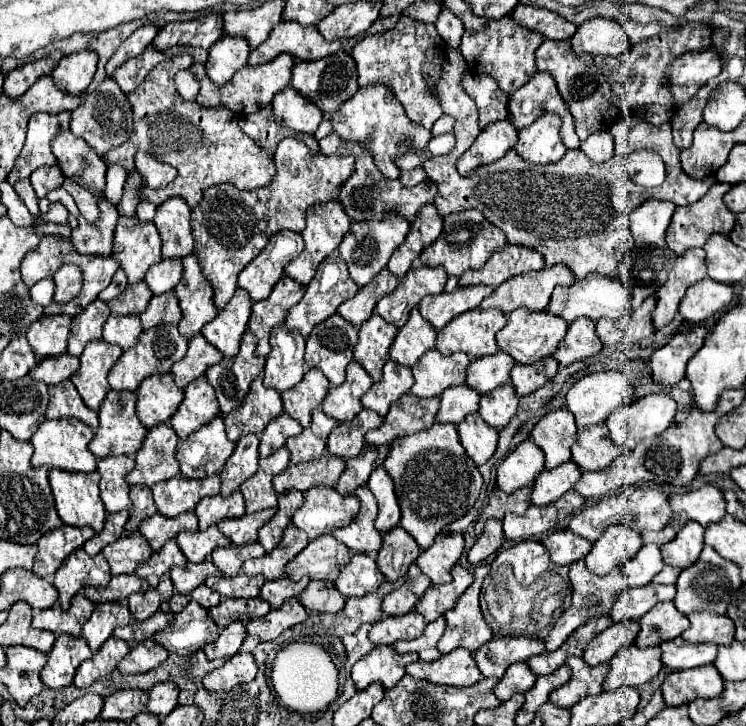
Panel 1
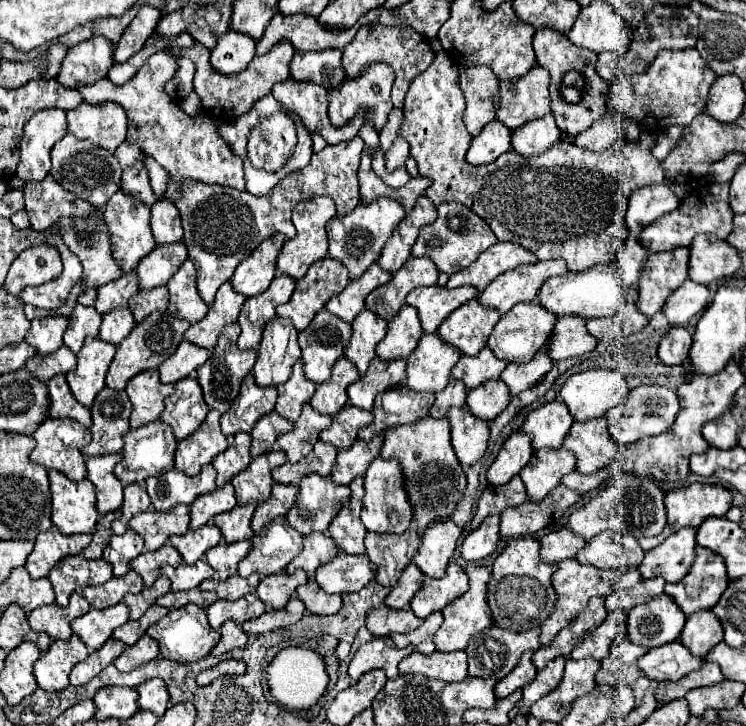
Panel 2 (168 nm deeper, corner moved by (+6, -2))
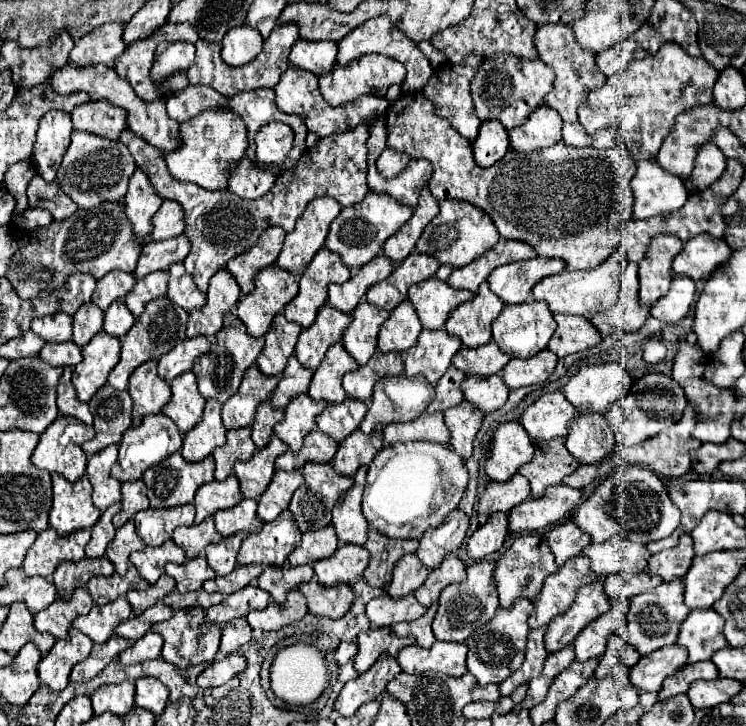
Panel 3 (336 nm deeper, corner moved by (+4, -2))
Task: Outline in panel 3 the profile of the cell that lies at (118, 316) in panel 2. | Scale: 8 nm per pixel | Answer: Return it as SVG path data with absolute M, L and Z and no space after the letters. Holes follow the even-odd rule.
M122 299L114 301L104 317L104 331L112 337L124 339L124 335L128 333L128 329L134 325L134 315L130 313L130 309L126 307L126 303Z

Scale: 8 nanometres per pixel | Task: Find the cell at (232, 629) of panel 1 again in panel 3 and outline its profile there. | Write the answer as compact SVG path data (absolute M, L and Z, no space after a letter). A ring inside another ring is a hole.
M244 617L232 619L222 625L222 641L220 641L220 655L230 655L244 643L252 639L252 629Z

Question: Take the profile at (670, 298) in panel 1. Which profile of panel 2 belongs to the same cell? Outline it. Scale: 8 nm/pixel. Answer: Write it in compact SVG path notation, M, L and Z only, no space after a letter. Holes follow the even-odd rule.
M676 247L672 251L650 253L640 271L636 307L652 317L662 311L666 297L688 279L688 249Z

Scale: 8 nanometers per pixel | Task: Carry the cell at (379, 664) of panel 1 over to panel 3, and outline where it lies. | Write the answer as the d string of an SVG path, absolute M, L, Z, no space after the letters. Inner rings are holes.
M376 627L368 633L358 635L358 655L354 659L354 669L358 673L364 673L382 653L388 653L390 657L396 657L402 647L414 645L414 637L396 637L390 627Z

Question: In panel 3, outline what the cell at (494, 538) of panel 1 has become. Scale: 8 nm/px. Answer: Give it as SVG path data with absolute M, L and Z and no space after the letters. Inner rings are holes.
M494 513L486 525L478 527L474 535L468 539L468 557L472 559L482 559L490 553L500 551L504 537L508 533L508 515L506 513Z

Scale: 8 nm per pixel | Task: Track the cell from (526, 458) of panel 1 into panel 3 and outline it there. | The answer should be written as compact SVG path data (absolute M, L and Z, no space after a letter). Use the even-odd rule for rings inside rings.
M516 421L504 423L494 435L494 443L484 465L486 475L496 483L504 483L518 471L520 465L530 461L532 455L534 443L526 435L526 429Z

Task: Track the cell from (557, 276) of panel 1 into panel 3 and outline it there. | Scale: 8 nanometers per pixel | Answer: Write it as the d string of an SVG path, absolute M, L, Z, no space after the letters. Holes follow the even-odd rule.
M530 259L530 261L518 261L510 265L502 265L492 271L488 277L490 289L504 301L504 305L518 305L528 301L532 287L548 277L562 273L566 269L566 263L562 259Z

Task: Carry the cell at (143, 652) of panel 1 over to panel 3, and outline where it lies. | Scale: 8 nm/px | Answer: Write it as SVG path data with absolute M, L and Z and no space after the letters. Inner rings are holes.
M148 631L132 647L128 647L126 651L122 651L120 661L124 665L136 665L136 663L160 657L160 649L162 649L162 637L158 633L154 633L154 631Z

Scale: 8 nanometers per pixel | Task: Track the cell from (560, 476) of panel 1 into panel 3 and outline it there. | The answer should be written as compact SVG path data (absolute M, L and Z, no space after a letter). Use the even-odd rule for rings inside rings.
M550 439L550 441L546 441L546 443L534 443L534 449L536 449L536 453L534 453L532 461L524 463L524 465L518 469L518 473L528 479L530 489L532 489L532 497L538 499L538 497L544 495L544 491L546 491L548 487L562 483L562 479L564 479L566 475L570 475L580 463L568 453L568 449L566 449L566 445L564 445L564 439Z

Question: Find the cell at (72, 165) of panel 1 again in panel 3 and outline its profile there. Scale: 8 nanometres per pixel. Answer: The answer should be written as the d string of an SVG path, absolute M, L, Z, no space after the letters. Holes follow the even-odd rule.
M74 131L72 143L66 149L56 181L60 189L80 209L90 209L90 207L96 207L98 203L120 201L126 195L128 179L132 177L134 171L136 171L134 157L120 141L110 141L110 139L102 139L96 135L88 135L84 131Z

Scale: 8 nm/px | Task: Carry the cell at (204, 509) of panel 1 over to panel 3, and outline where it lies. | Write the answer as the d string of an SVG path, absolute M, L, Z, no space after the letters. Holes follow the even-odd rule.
M230 475L224 481L210 481L196 491L196 497L194 497L196 521L194 523L202 523L206 517L214 517L216 511L230 509L240 501L242 501L240 485L234 475Z

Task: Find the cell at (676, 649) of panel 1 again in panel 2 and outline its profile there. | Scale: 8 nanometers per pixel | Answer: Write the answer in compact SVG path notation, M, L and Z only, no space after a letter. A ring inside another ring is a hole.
M678 641L650 649L646 655L638 657L640 671L652 681L678 681L690 671L696 671L700 663L702 659L694 659L692 653Z

